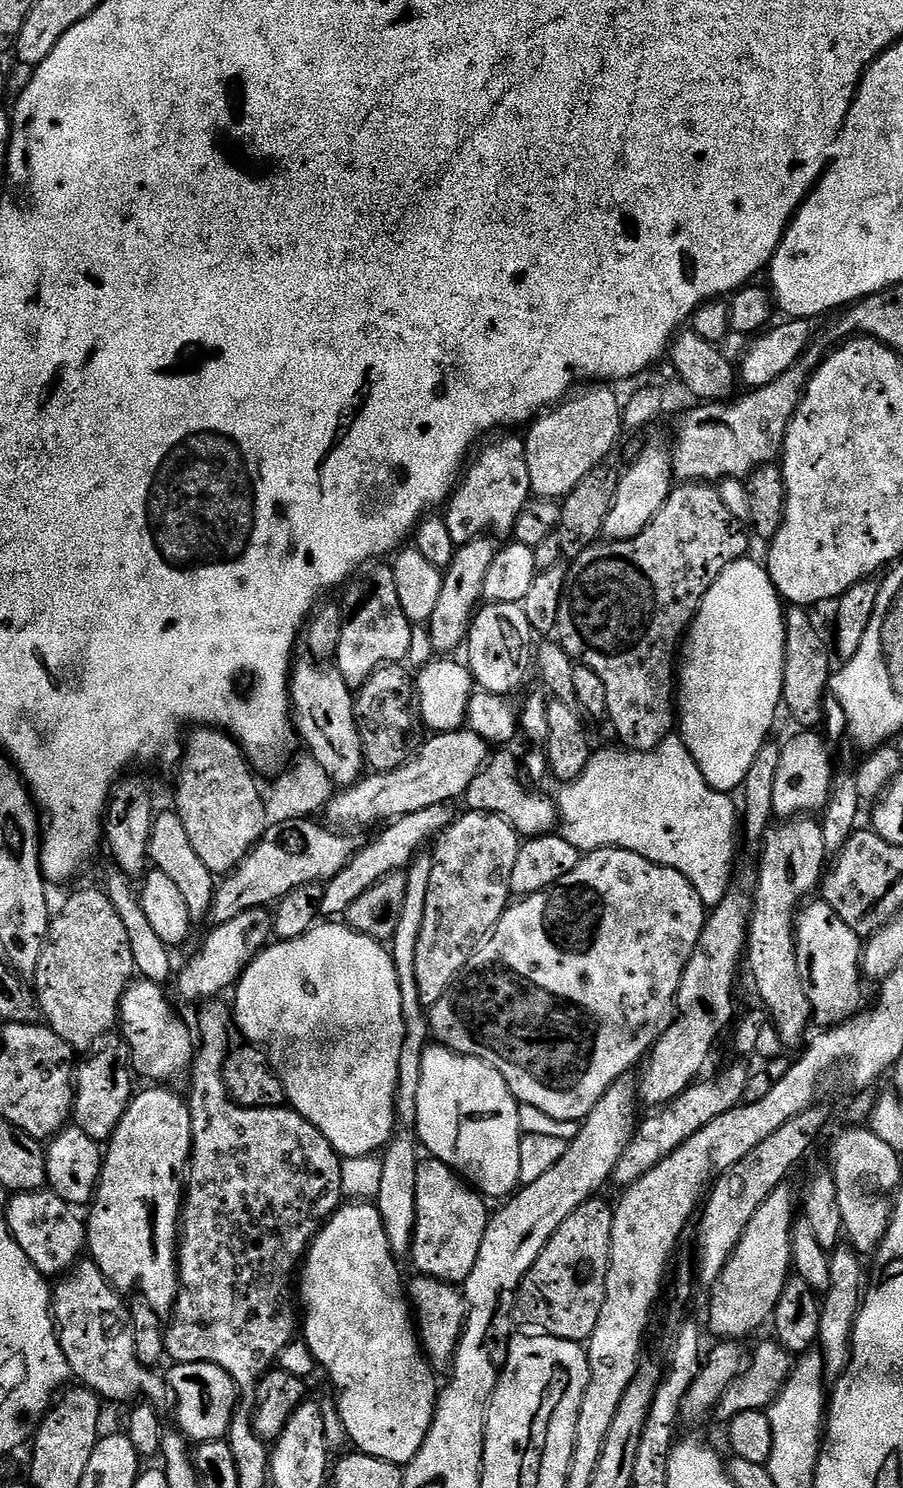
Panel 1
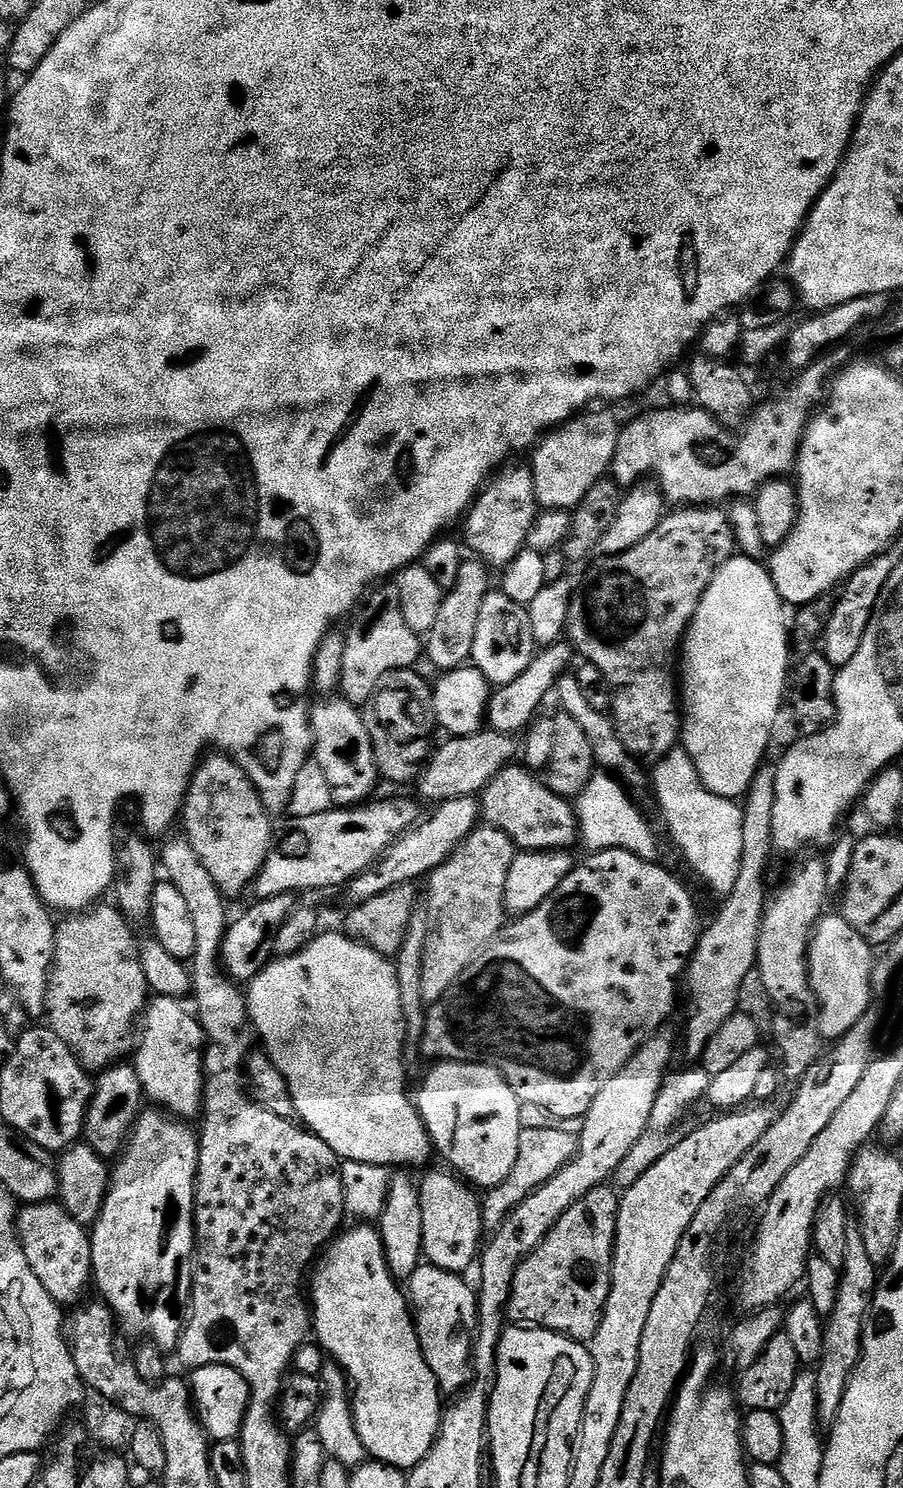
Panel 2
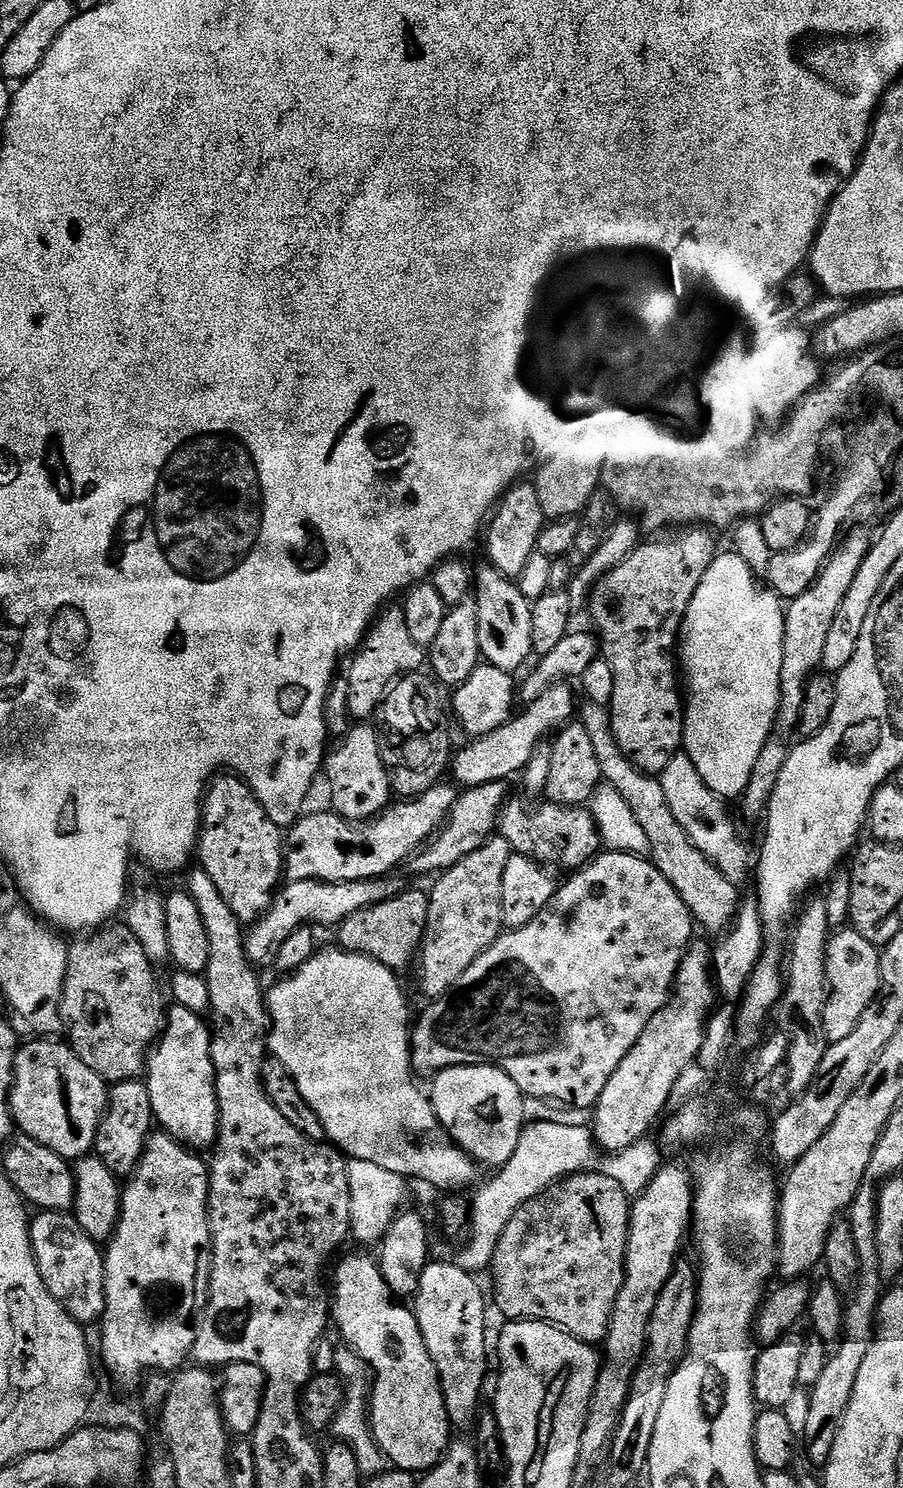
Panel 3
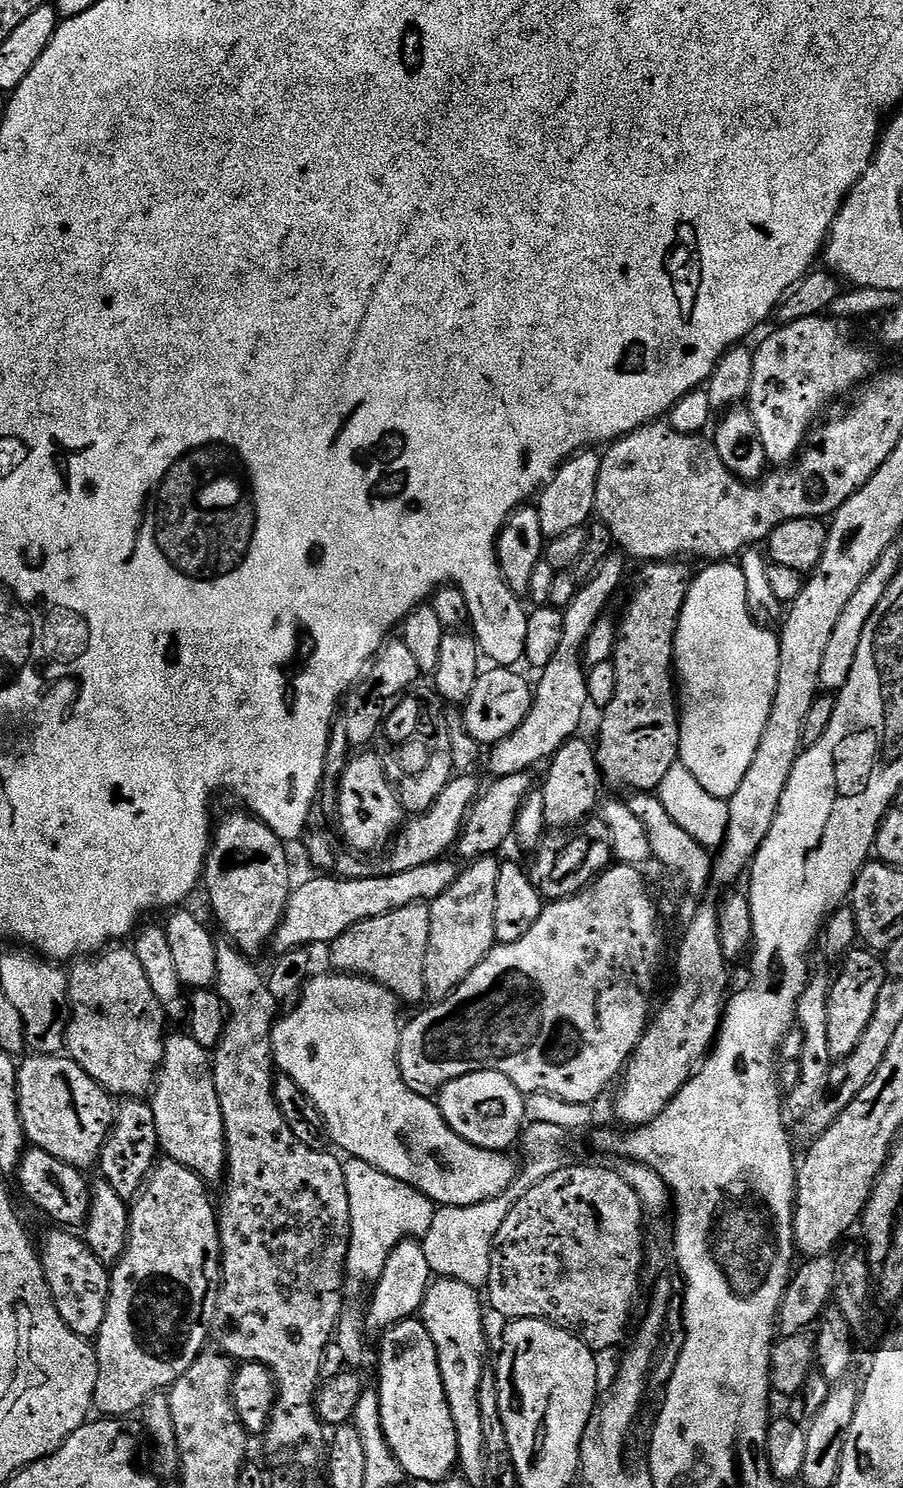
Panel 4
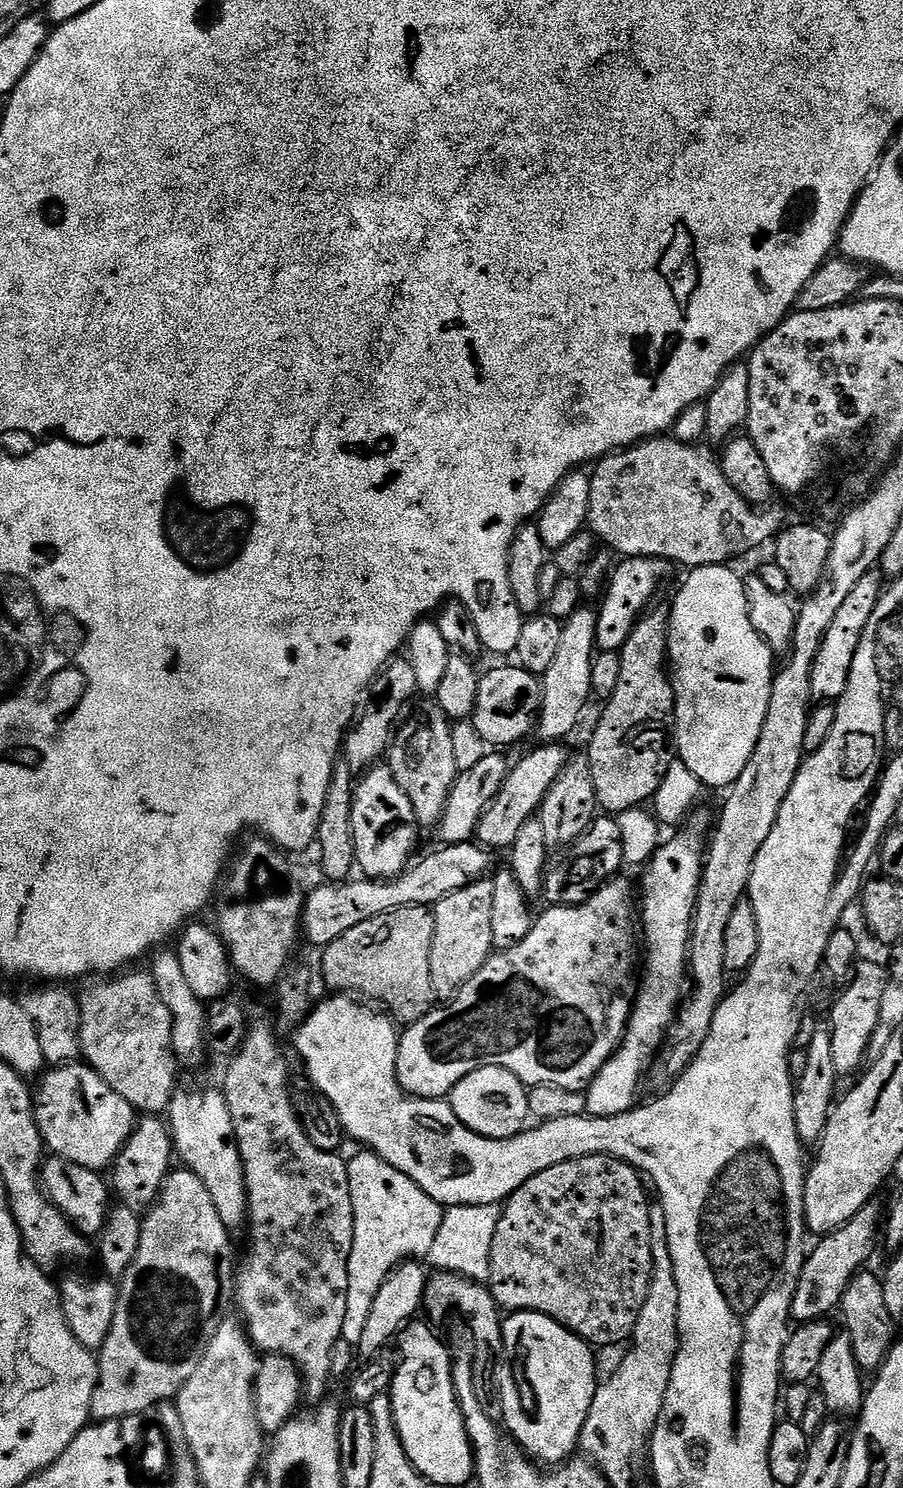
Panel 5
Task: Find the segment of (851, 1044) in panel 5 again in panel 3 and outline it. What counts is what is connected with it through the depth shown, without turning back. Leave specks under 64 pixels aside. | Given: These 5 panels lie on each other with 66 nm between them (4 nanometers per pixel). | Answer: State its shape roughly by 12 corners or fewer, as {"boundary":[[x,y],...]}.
{"boundary":[[853,928],[827,946],[823,1030],[842,1041],[881,985],[879,947]]}

